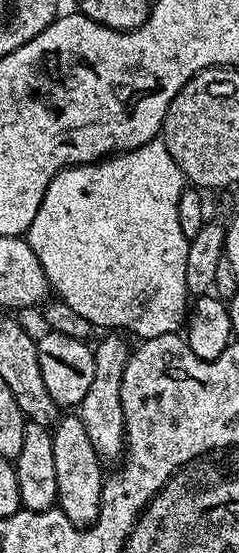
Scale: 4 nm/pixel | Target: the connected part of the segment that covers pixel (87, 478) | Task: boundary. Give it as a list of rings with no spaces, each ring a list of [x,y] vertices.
[[[62,415],[57,423],[52,425],[51,431],[55,446],[55,479],[59,486],[56,507],[60,508],[63,514],[67,514],[67,518],[71,518],[73,524],[93,524],[99,518],[101,495],[105,485],[106,473],[101,472],[103,461],[97,455],[95,446],[91,446],[87,426],[83,426],[80,415]]]

